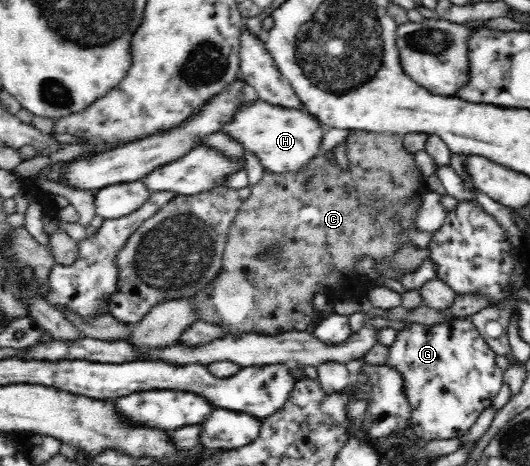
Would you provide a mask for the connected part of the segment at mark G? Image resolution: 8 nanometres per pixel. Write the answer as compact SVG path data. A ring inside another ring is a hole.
M471 317L466 321L449 321L433 326L410 323L406 329L399 330L399 338L389 346L389 359L386 364L393 365L403 375L403 387L412 406L410 426L423 442L442 438L463 436L476 422L477 417L493 404L493 397L501 388L503 369L495 365L497 354L489 348L479 334Z

